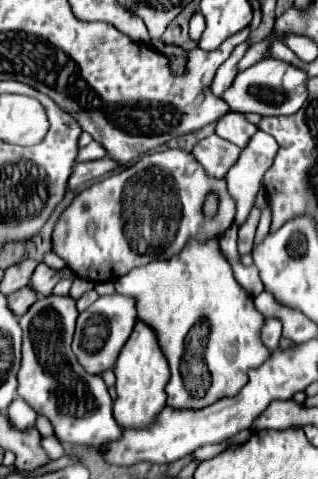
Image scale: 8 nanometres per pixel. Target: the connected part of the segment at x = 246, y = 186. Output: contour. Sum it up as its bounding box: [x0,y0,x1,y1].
[227,130,279,222]

